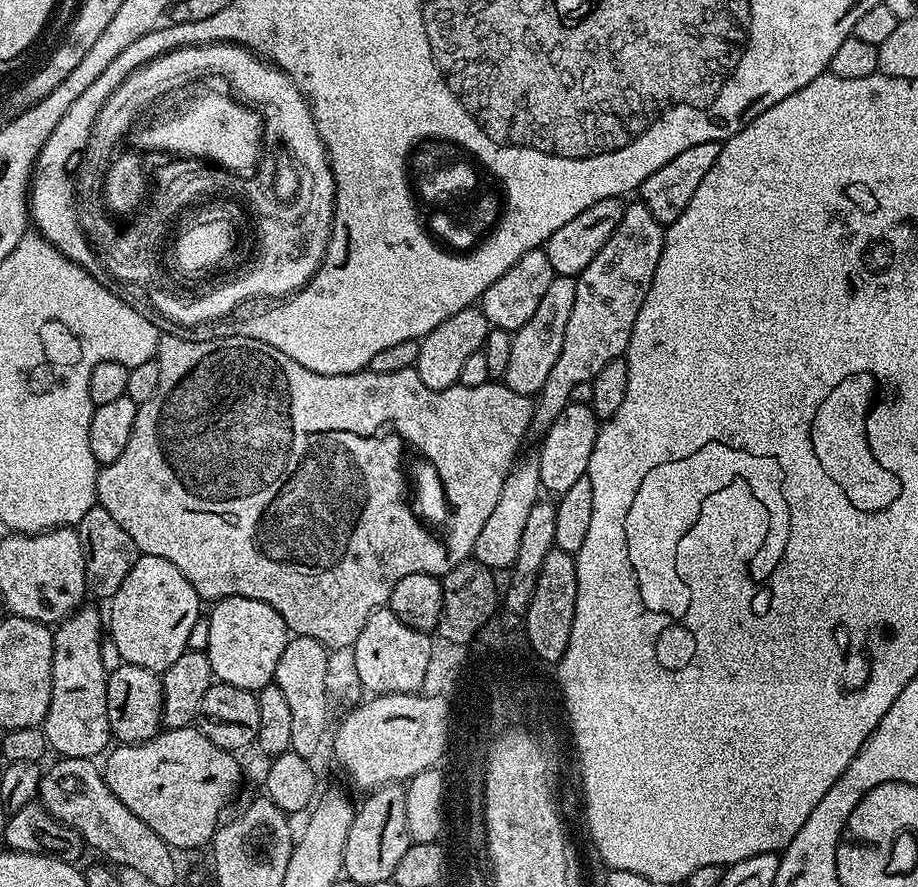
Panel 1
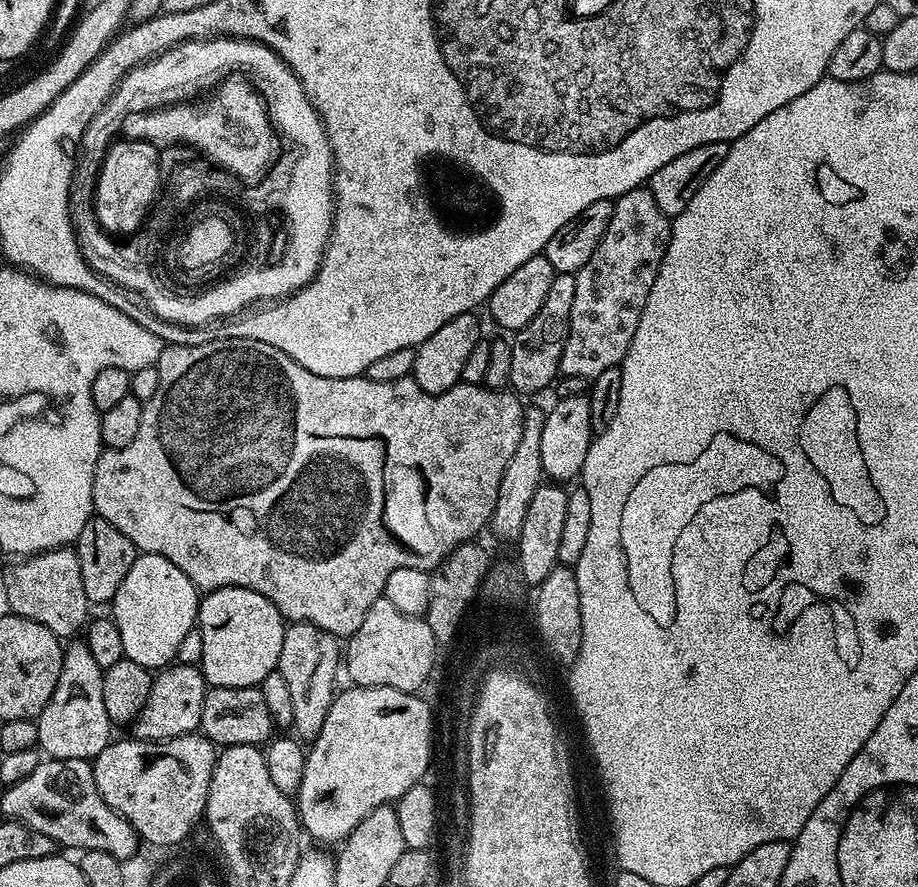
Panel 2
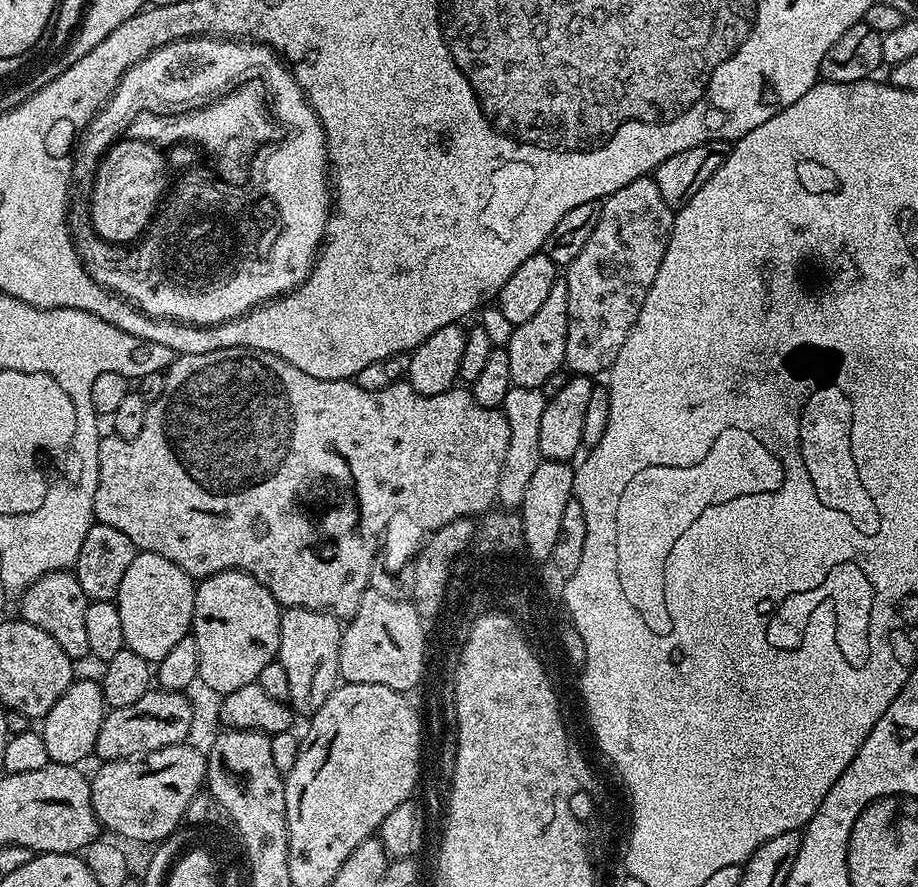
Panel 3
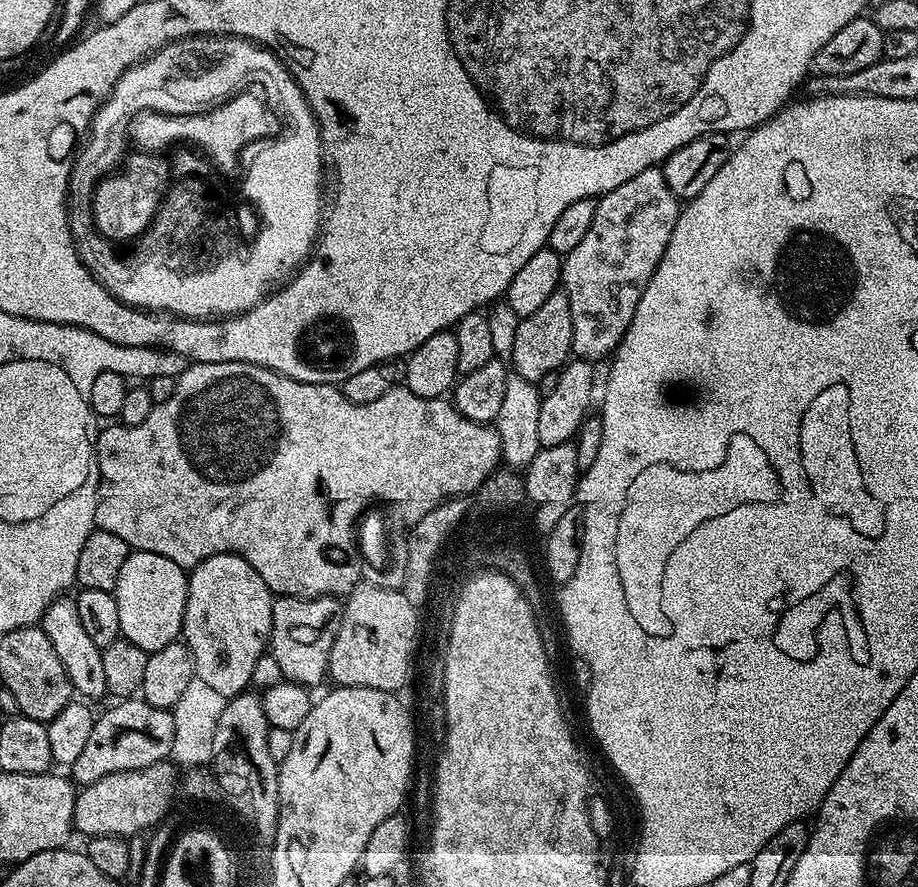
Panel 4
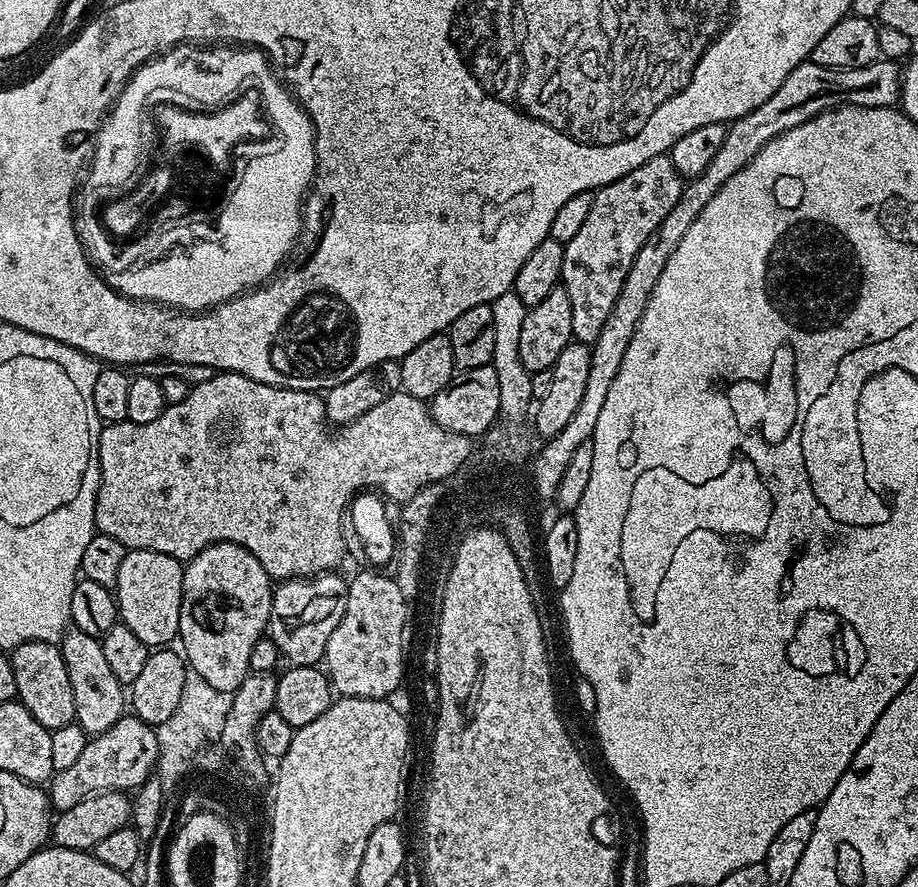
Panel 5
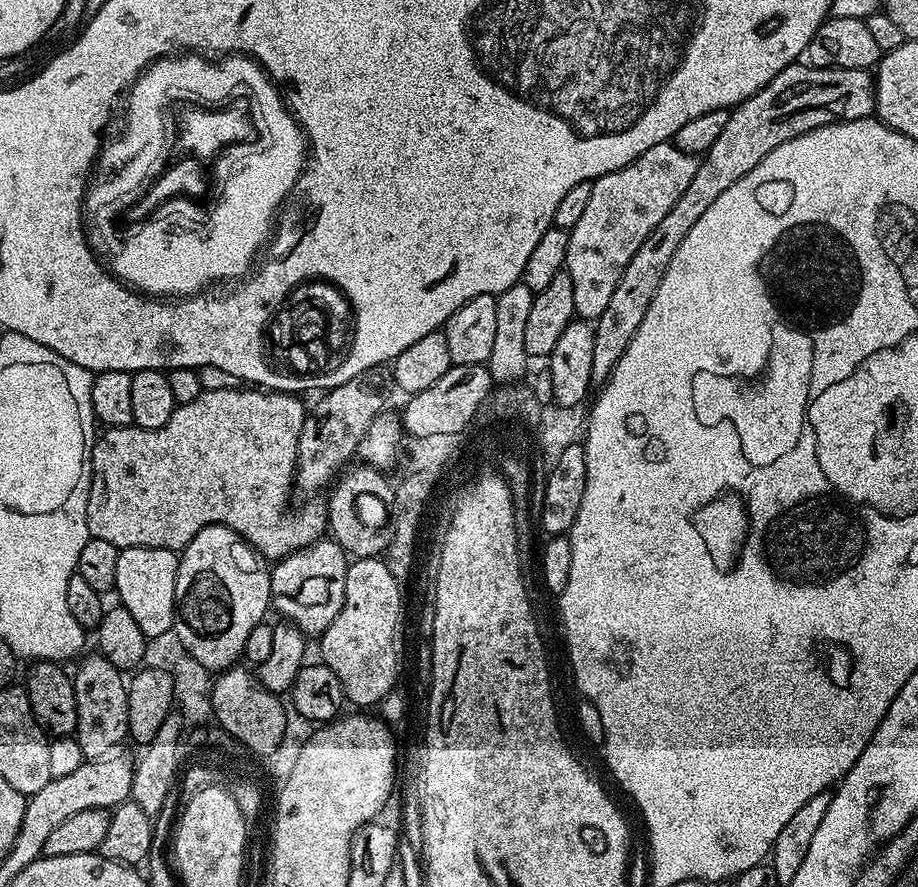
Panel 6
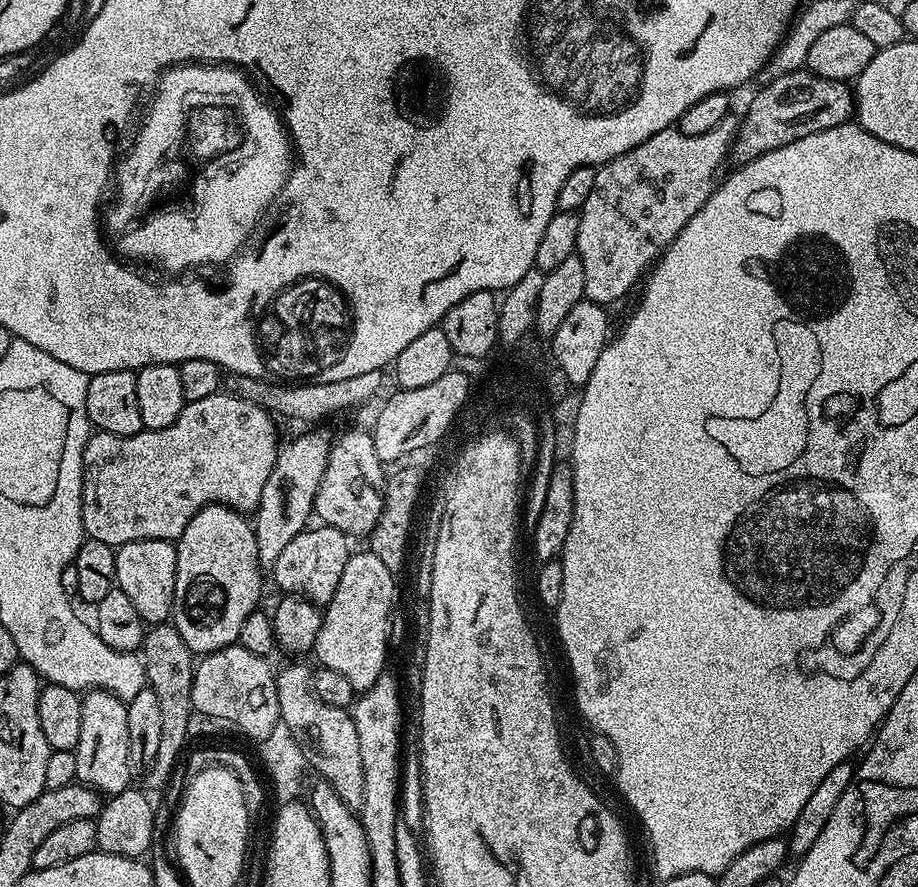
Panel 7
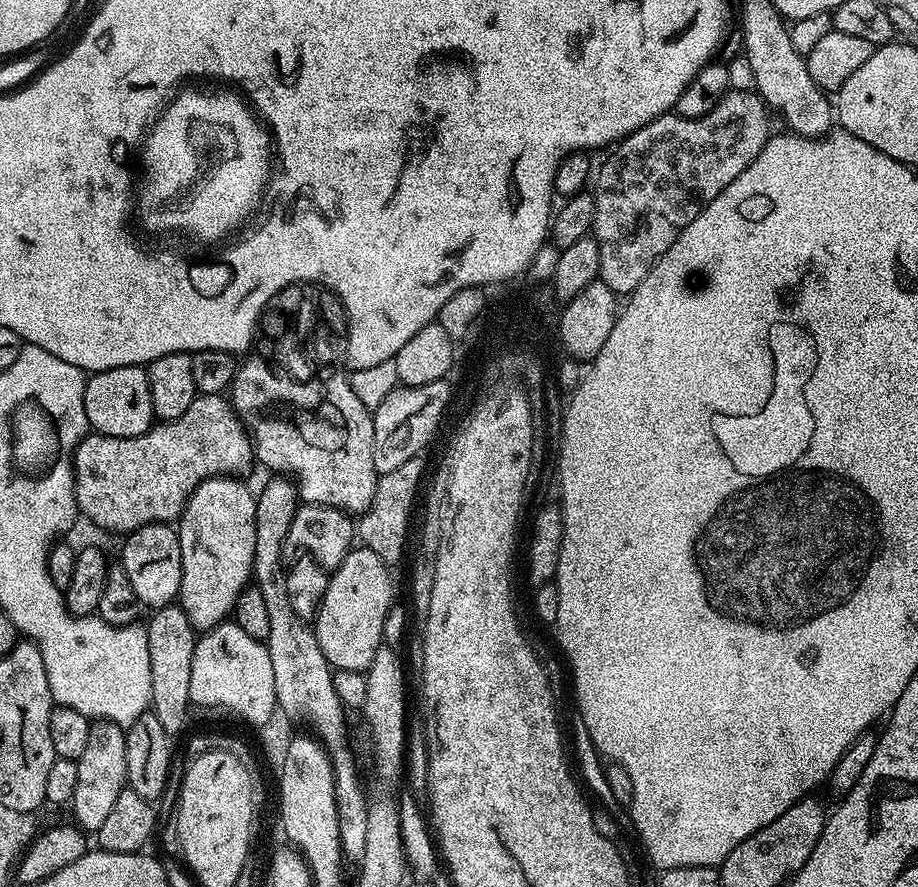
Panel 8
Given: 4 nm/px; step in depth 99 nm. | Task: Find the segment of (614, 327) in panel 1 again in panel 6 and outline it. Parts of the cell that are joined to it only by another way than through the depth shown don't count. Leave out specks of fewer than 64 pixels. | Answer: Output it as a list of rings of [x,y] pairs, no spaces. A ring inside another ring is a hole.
[[[674,142],[650,146],[646,154],[626,166],[592,181],[590,203],[579,222],[568,232],[564,267],[574,282],[574,310],[581,320],[594,322],[606,310],[618,278],[626,270],[638,246],[650,238],[650,230],[670,214],[670,206],[682,198],[694,179],[697,157],[678,150]]]

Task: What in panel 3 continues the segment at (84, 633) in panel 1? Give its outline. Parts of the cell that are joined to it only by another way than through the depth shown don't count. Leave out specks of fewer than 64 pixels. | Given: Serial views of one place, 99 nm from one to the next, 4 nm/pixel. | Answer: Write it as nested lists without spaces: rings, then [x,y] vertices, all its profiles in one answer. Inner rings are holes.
[[[73,679],[71,686],[54,702],[54,706],[42,718],[42,735],[46,742],[46,754],[53,764],[79,765],[79,760],[91,757],[96,750],[98,730],[106,715],[104,695],[99,683],[93,680]]]

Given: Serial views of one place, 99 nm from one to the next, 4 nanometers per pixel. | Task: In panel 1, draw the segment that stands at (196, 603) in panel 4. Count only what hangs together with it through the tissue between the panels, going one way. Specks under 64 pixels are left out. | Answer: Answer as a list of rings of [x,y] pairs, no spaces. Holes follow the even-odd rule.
[[[226,598],[215,601],[211,605],[212,612],[207,613],[210,622],[210,642],[208,643],[208,657],[212,667],[212,675],[221,684],[245,688],[248,692],[259,693],[261,688],[273,683],[278,670],[278,658],[282,658],[282,650],[286,650],[290,633],[284,620],[266,602],[258,602],[254,598]]]

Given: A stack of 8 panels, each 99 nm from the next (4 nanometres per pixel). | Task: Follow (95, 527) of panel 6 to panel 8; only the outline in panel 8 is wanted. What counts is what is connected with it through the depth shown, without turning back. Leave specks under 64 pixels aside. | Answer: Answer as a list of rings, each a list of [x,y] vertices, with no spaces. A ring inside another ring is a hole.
[[[197,395],[194,402],[190,402],[190,410],[186,410],[186,414],[182,414],[182,418],[174,418],[173,420],[165,420],[163,422],[153,423],[142,434],[138,434],[134,438],[114,438],[113,436],[101,436],[99,434],[89,434],[76,445],[72,453],[72,477],[74,478],[74,490],[76,491],[76,506],[79,515],[84,515],[86,519],[93,520],[100,528],[105,528],[108,532],[120,532],[119,534],[127,534],[138,530],[147,524],[172,524],[179,521],[180,515],[184,513],[186,502],[190,498],[190,494],[204,480],[209,480],[215,476],[230,476],[233,478],[243,477],[244,471],[254,464],[254,453],[252,450],[252,437],[249,429],[245,428],[244,423],[240,421],[239,416],[231,406],[231,403],[223,395],[218,396],[202,396]]]

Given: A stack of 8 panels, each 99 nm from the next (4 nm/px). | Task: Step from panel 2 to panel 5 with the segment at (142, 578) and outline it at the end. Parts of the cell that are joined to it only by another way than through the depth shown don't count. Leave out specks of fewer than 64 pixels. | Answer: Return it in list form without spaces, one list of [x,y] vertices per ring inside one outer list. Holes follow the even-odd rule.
[[[154,550],[125,551],[122,567],[118,570],[118,582],[114,589],[119,619],[134,635],[142,638],[149,649],[171,645],[180,634],[180,607],[182,606],[182,582],[185,565],[170,558],[170,554],[158,554]]]

